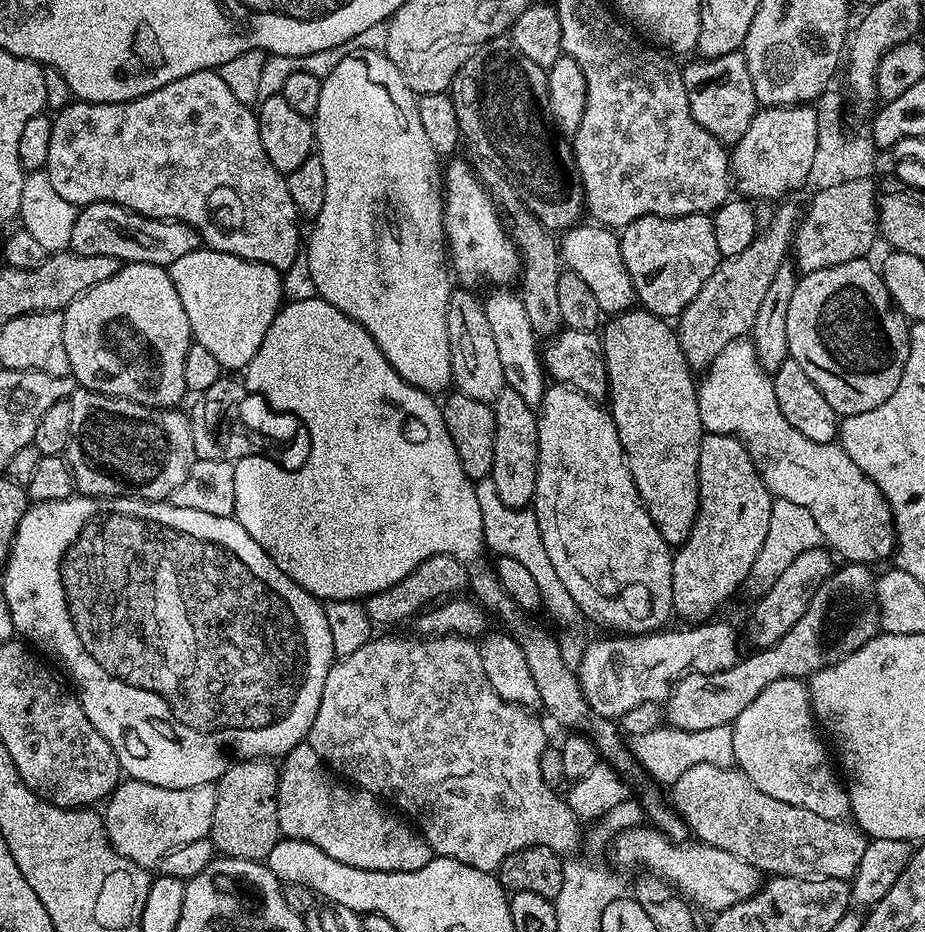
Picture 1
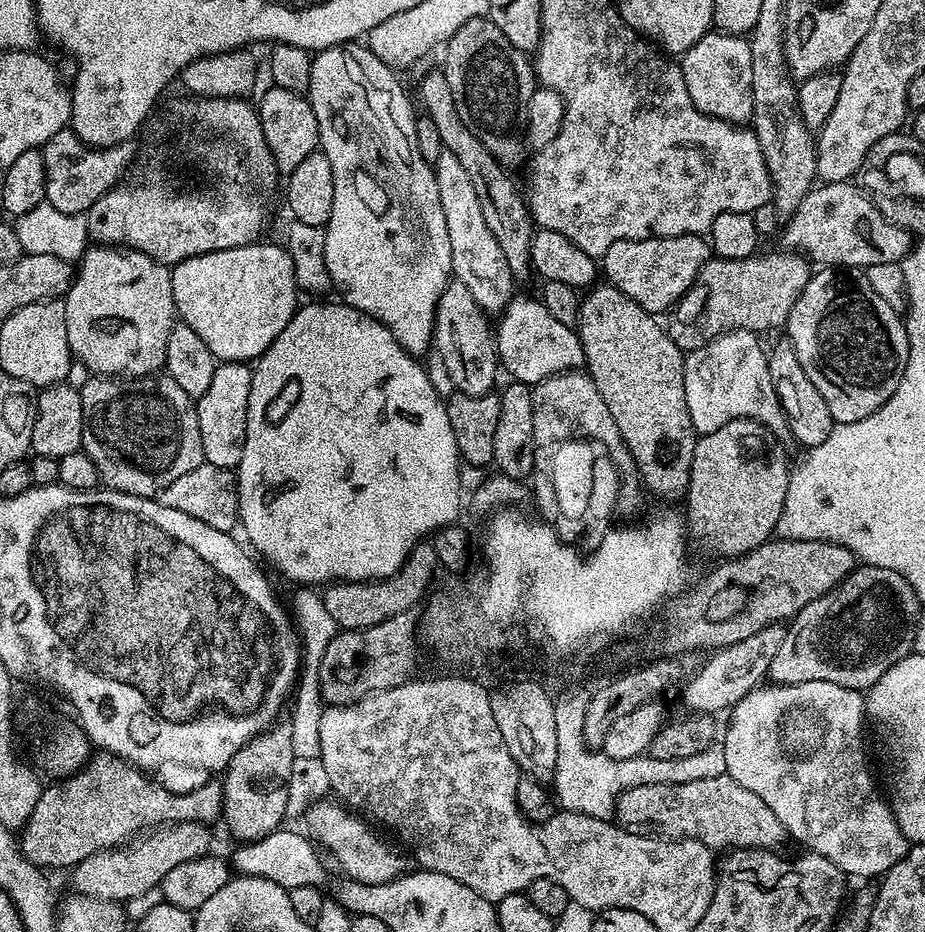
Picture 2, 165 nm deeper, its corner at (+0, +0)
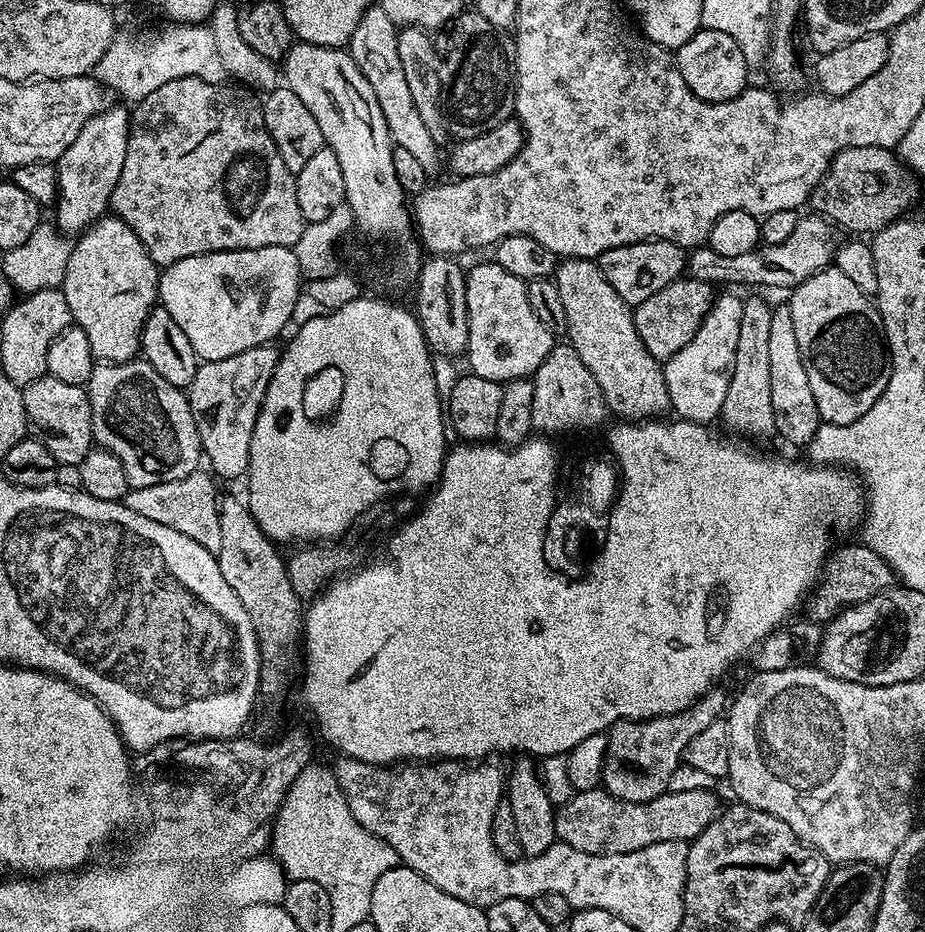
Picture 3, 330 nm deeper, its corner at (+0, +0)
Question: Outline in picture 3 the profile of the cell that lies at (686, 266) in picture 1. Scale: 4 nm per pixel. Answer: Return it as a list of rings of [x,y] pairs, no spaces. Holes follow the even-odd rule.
[[[643,240],[637,244],[606,250],[599,256],[598,263],[606,282],[618,290],[620,297],[629,306],[635,306],[685,275],[686,252],[680,245],[669,240]]]

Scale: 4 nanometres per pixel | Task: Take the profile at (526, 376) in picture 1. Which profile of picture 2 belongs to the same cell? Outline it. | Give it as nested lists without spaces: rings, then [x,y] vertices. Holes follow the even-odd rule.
[[[440,148],[437,153],[436,160],[434,156],[434,171],[438,182],[438,199],[442,201],[442,214],[446,214],[446,231],[450,234],[452,276],[462,282],[470,294],[474,294],[474,302],[478,302],[484,313],[499,314],[514,299],[514,277],[510,274],[506,254],[502,254],[498,238],[494,238],[494,234],[490,234],[490,226],[486,226],[482,202],[478,202],[478,190],[474,190],[474,182],[470,182],[465,168],[458,158],[454,158],[454,154],[450,154],[450,150]]]

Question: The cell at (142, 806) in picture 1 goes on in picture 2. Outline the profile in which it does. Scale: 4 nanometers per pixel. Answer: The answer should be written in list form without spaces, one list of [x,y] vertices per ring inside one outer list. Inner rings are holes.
[[[182,821],[169,823],[159,830],[153,831],[149,840],[131,846],[114,847],[109,851],[92,854],[71,869],[72,884],[81,896],[94,896],[105,902],[125,902],[151,890],[160,884],[168,875],[177,871],[182,863],[209,855],[212,836],[207,823]]]

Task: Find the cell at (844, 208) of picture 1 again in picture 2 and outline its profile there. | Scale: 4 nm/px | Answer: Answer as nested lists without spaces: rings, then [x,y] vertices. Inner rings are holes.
[[[780,250],[745,259],[711,257],[699,272],[699,285],[704,288],[704,302],[697,316],[680,318],[669,313],[665,331],[681,352],[687,354],[701,349],[723,334],[744,329],[764,334],[766,330],[785,327],[790,310],[808,285],[812,266],[807,257],[791,250]]]

